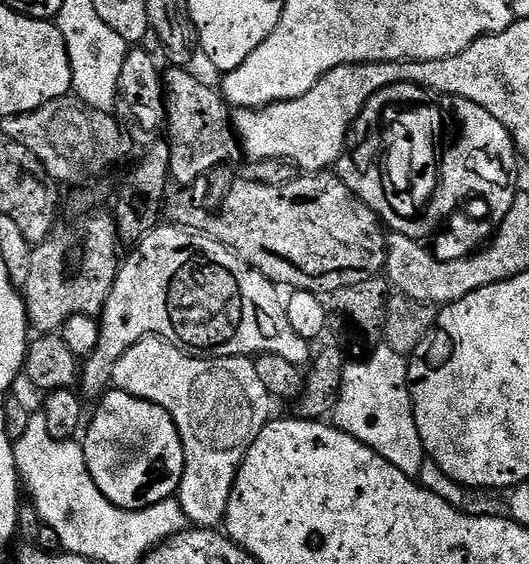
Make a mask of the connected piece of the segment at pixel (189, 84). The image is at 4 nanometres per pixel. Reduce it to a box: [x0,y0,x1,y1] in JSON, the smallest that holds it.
[166,69,239,181]

